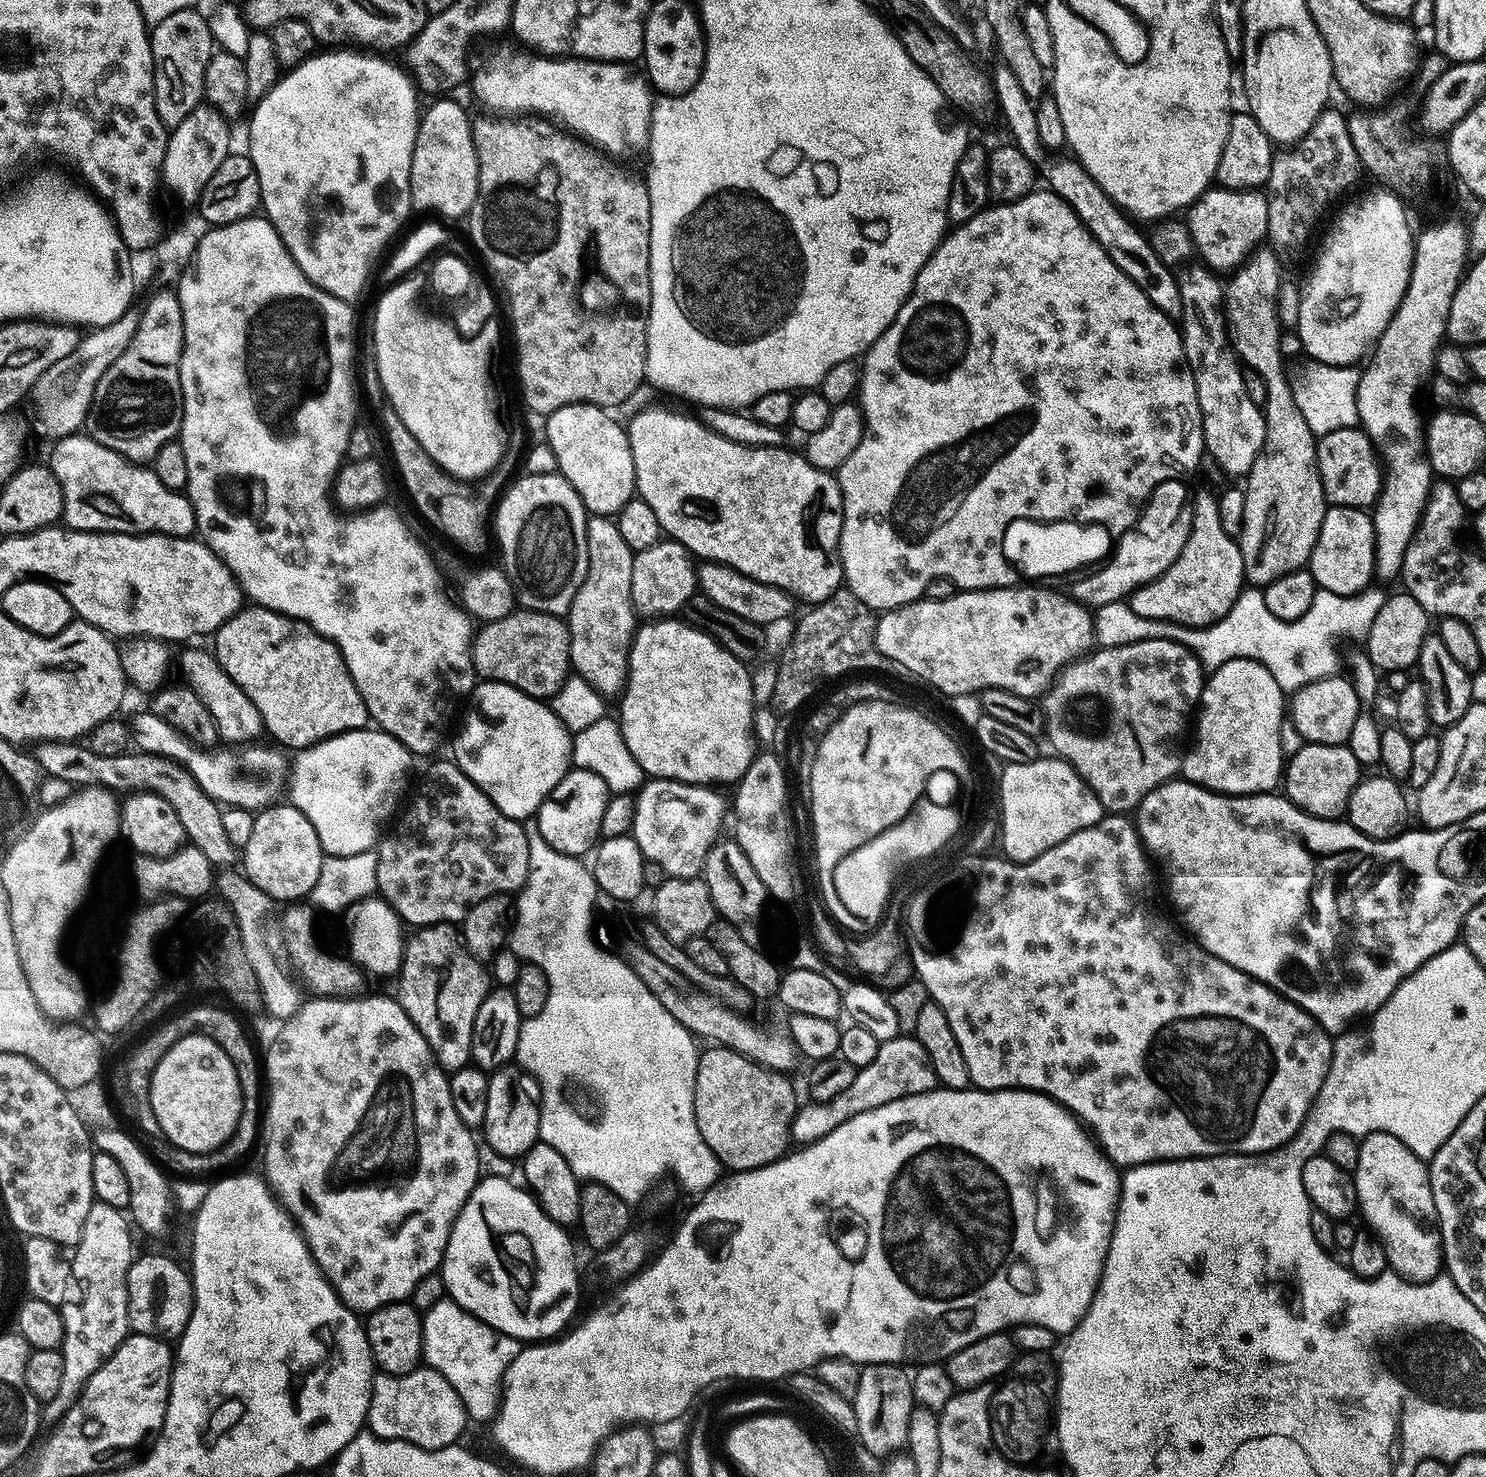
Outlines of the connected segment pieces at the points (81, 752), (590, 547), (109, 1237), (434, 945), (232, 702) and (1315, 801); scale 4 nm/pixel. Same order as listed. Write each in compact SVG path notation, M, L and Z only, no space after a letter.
M42 740L35 748L36 762L44 776L62 778L74 786L103 786L120 794L149 792L158 794L158 798L166 798L174 814L178 814L178 822L182 822L182 830L191 847L202 850L202 854L206 854L214 866L232 866L237 863L238 849L230 842L222 826L221 805L204 793L202 786L184 765L166 756L155 756L139 750L129 750L120 756L94 754L87 743L76 740Z
M589 515L586 526L586 578L570 602L566 617L570 634L571 671L604 698L619 697L628 682L628 655L638 627L638 613L632 605L630 582L634 579L636 553L622 538L611 516Z
M94 1202L90 1206L90 1214L86 1214L86 1226L82 1226L82 1238L71 1253L72 1279L75 1287L80 1292L80 1304L69 1302L60 1308L60 1313L64 1319L64 1341L60 1343L60 1353L62 1354L62 1379L58 1391L54 1393L54 1398L46 1401L42 1408L42 1420L45 1425L55 1426L60 1423L60 1419L70 1410L70 1406L76 1404L76 1399L82 1394L86 1382L94 1374L94 1370L101 1368L122 1346L122 1342L128 1335L128 1271L134 1259L132 1252L132 1232L130 1220L121 1209L114 1206L106 1206L99 1202Z
M425 924L413 932L416 933L411 933L404 945L404 961L400 963L394 996L410 1022L418 1026L422 1038L426 1038L441 1068L451 1074L469 1067L474 1018L478 1018L478 1006L489 994L490 972L464 947L457 925Z
M188 646L184 654L179 656L180 666L184 670L187 687L194 690L194 694L198 694L198 698L202 698L202 706L206 706L206 710L210 710L210 718L214 718L214 726L216 727L217 737L225 745L228 746L248 746L261 735L265 735L266 729L262 722L262 714L258 710L258 706L254 706L254 702L250 702L250 698L246 698L246 694L242 694L242 690L238 686L238 682L234 682L234 678L230 678L230 674L226 674L226 670L222 670L222 666L217 662L215 655L211 651L208 652L204 648L192 648L196 646Z
M1310 744L1287 757L1282 773L1282 792L1290 803L1323 820L1341 819L1348 811L1350 794L1360 785L1362 765L1343 744Z

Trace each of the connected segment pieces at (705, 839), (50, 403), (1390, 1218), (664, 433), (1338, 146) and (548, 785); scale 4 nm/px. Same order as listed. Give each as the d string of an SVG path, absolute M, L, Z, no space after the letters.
M649 779L635 793L636 813L630 833L638 842L644 859L658 862L667 877L699 877L724 828L724 800L716 792L719 791L715 787L702 784Z
M129 310L122 314L122 318L106 326L91 329L87 334L81 335L78 346L74 346L74 350L70 350L66 358L54 362L54 366L50 366L50 370L46 370L42 378L38 378L30 396L31 399L36 399L36 404L40 407L42 435L52 436L51 438L74 436L83 429L102 374L106 374L106 370L114 366L116 359L122 355L122 350L130 346L130 338L134 338L139 321L140 312Z
M1372 1132L1359 1141L1359 1147L1354 1171L1358 1212L1382 1242L1389 1269L1414 1284L1433 1280L1441 1275L1444 1251L1440 1245L1428 1164L1389 1132Z
M648 408L640 412L632 421L627 421L626 431L630 450L634 454L634 474L636 475L636 491L639 499L654 510L660 523L660 531L665 537L677 540L682 547L688 549L693 557L701 561L716 561L756 579L758 583L768 583L772 587L781 588L797 601L805 600L805 605L820 604L836 589L841 587L844 579L842 562L840 561L840 535L842 534L842 518L844 503L840 493L840 481L833 473L823 472L810 463L799 451L791 452L788 446L774 448L755 448L738 442L730 442L730 438L722 438L722 434L714 434L695 415L683 416L680 412L671 412L668 408Z
M1325 110L1310 126L1310 130L1295 144L1277 151L1272 157L1272 169L1266 185L1268 198L1268 234L1267 243L1277 253L1292 252L1300 248L1312 236L1320 215L1339 198L1343 192L1348 192L1362 177L1358 150L1354 150L1354 142L1350 142L1350 130L1345 113Z
M480 680L466 703L468 709L464 712L464 725L452 744L451 759L483 790L486 798L502 810L502 814L521 822L535 817L542 802L570 770L573 733L545 701L535 700L530 694L506 682Z

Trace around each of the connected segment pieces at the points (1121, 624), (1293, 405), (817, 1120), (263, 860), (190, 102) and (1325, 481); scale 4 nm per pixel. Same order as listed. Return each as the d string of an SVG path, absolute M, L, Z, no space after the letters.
M1248 586L1230 611L1209 628L1187 628L1165 620L1142 618L1142 614L1134 614L1131 603L1119 600L1095 609L1092 631L1095 643L1100 648L1113 648L1143 640L1173 640L1186 646L1208 670L1238 658L1253 660L1266 666L1266 670L1274 674L1274 682L1278 682L1280 689L1285 694L1291 694L1310 682L1337 675L1342 660L1340 656L1336 657L1336 639L1339 636L1367 637L1386 599L1386 592L1376 587L1380 586L1369 586L1352 596L1339 596L1325 588L1317 588L1314 602L1310 602L1310 610L1306 610L1302 618L1283 620L1270 614L1264 593L1259 587Z
M1260 248L1252 254L1231 275L1230 284L1225 287L1225 314L1229 336L1239 359L1266 382L1266 402L1262 405L1264 416L1280 416L1280 412L1296 412L1298 404L1294 400L1291 381L1284 370L1284 355L1280 348L1281 324L1278 321L1276 300L1277 290L1282 281L1279 257L1270 248Z
M899 1034L881 1043L878 1054L870 1066L856 1069L854 1082L842 1090L835 1098L808 1102L801 1107L792 1120L792 1140L797 1145L813 1144L820 1140L830 1130L838 1130L842 1122L850 1122L854 1114L866 1114L866 1110L874 1110L878 1106L886 1106L886 1102L894 1102L898 1098L910 1098L914 1094L926 1094L935 1092L938 1081L934 1074L934 1066L922 1050L922 1042L916 1040L915 1035Z
M277 802L255 813L250 842L242 849L242 871L273 902L300 902L311 897L325 855L322 842L318 842L318 830L314 830L310 818L290 802Z
M196 8L178 10L170 18L151 25L152 57L154 58L154 98L158 118L162 118L164 127L171 130L190 114L204 100L204 79L206 66L214 51L212 31L208 25L208 16Z
M1357 426L1334 430L1316 442L1317 470L1320 471L1322 490L1329 505L1371 509L1380 496L1382 465L1376 447L1364 429Z

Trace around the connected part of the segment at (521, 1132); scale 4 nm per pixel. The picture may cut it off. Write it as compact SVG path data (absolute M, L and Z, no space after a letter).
M516 1066L496 1070L489 1075L486 1094L486 1118L483 1143L494 1146L498 1154L523 1157L540 1140L540 1086L533 1076Z

